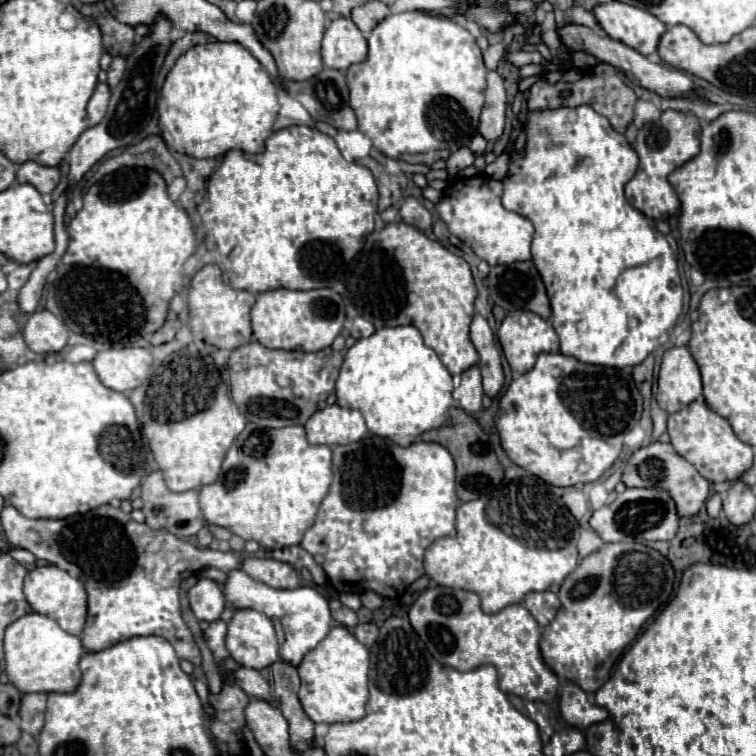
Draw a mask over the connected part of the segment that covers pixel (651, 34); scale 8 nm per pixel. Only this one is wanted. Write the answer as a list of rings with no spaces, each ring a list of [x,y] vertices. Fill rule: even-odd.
[[[623,2],[599,4],[593,14],[599,26],[609,34],[609,38],[625,42],[645,56],[657,52],[661,34],[665,34],[667,30],[665,24],[647,10]]]

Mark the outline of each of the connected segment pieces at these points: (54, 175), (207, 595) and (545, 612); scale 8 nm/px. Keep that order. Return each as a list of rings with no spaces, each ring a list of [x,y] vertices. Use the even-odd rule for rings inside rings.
[[[25,162],[17,170],[17,182],[27,182],[33,184],[41,194],[53,192],[57,182],[61,180],[59,168],[47,168],[37,162]]]
[[[201,578],[191,590],[189,590],[189,606],[197,620],[213,622],[221,616],[225,608],[223,590],[217,582]]]
[[[545,590],[545,592],[531,592],[525,596],[523,606],[533,614],[533,618],[537,620],[537,624],[541,628],[545,628],[557,614],[559,610],[559,598],[557,594]]]

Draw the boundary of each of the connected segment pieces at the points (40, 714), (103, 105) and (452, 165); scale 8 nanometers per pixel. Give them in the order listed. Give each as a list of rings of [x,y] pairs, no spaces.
[[[23,694],[21,700],[21,730],[37,738],[45,724],[45,708],[47,708],[47,694]]]
[[[99,82],[95,86],[95,92],[87,104],[87,114],[89,114],[89,120],[91,120],[91,126],[95,126],[97,122],[101,122],[101,118],[105,116],[107,112],[107,104],[109,104],[109,98],[111,98],[111,90],[105,82]]]
[[[461,148],[461,150],[453,152],[453,154],[447,158],[447,170],[449,170],[449,174],[451,174],[449,180],[453,180],[455,176],[459,176],[463,168],[467,168],[467,166],[473,164],[473,160],[475,160],[475,154],[473,154],[469,148]]]

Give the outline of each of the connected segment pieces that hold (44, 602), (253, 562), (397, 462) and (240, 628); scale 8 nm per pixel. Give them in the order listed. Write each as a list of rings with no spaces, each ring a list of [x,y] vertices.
[[[57,566],[33,568],[25,576],[23,592],[33,612],[57,620],[57,624],[69,634],[79,634],[83,630],[85,616],[87,616],[87,594],[85,594],[83,584],[77,578],[71,578],[67,572],[59,570]]]
[[[251,556],[245,558],[241,564],[241,570],[245,570],[253,580],[263,582],[271,588],[297,588],[299,576],[291,564],[273,560],[273,558],[259,558]]]
[[[367,436],[361,442],[333,448],[333,482],[301,546],[315,556],[327,574],[327,582],[337,592],[373,590],[383,598],[401,598],[425,574],[423,558],[427,546],[437,538],[455,534],[457,506],[455,464],[447,448],[435,442],[415,442],[409,448],[401,448],[391,444],[391,440]]]
[[[235,610],[227,630],[227,650],[245,668],[267,668],[279,658],[279,640],[271,620],[255,610]]]

